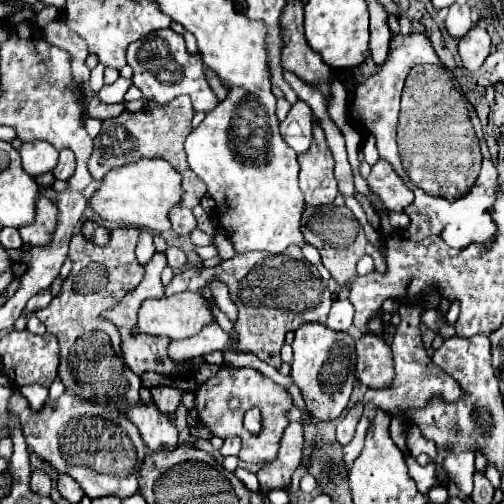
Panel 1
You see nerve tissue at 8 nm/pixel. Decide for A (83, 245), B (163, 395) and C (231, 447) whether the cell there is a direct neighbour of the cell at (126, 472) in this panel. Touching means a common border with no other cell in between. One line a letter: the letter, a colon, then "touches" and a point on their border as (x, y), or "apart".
A: touches (91, 399)
B: apart
C: apart

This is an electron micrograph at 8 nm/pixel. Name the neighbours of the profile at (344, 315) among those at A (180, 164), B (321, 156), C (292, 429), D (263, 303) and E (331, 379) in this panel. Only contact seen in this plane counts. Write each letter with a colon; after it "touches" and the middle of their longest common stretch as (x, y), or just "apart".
A: apart
B: apart
C: apart
D: touches (329, 310)
E: touches (334, 329)

